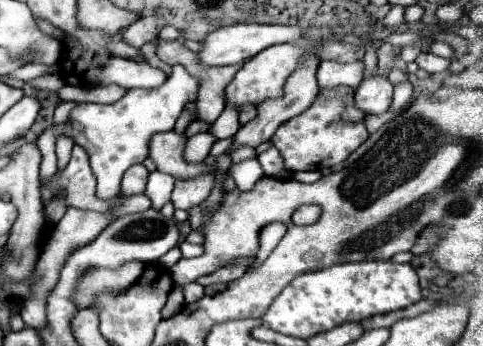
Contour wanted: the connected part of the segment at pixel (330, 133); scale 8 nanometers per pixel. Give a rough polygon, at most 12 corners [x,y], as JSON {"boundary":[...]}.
{"boundary":[[353,88],[321,90],[273,136],[289,172],[327,170],[367,140]]}

